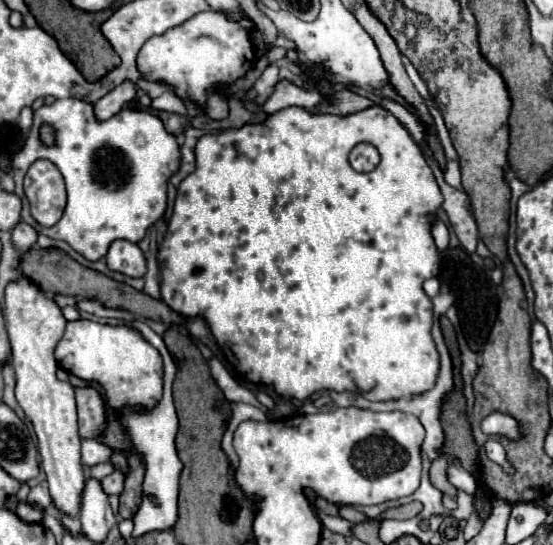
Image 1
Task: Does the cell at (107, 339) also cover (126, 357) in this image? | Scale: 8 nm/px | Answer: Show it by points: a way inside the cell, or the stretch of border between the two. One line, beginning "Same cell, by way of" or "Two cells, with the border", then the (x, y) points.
Same cell, by way of (115, 348)

